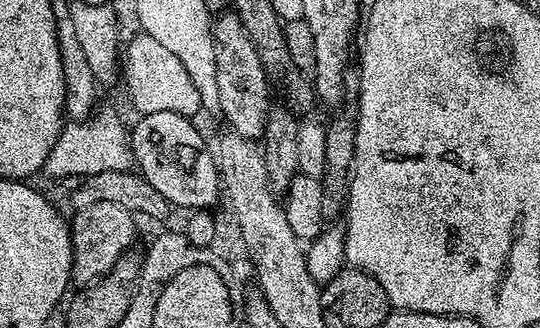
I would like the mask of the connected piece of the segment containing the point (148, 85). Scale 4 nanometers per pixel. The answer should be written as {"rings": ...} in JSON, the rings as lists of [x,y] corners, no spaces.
{"rings":[[[143,32],[136,33],[130,43],[125,43],[124,57],[120,62],[120,74],[126,77],[126,90],[130,93],[130,102],[138,109],[139,115],[151,114],[157,110],[167,110],[177,114],[194,116],[201,111],[200,94],[192,84],[188,71],[180,60],[166,48]]]}

